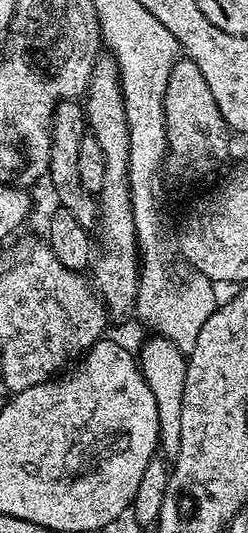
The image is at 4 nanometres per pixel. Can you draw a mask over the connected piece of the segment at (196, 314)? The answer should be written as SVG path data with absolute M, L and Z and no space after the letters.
M163 239L139 245L139 272L137 300L134 314L155 335L170 339L180 351L189 354L194 350L200 332L208 318L220 305L220 297L216 294L217 287L210 278L195 273L183 286L170 291L171 252Z

